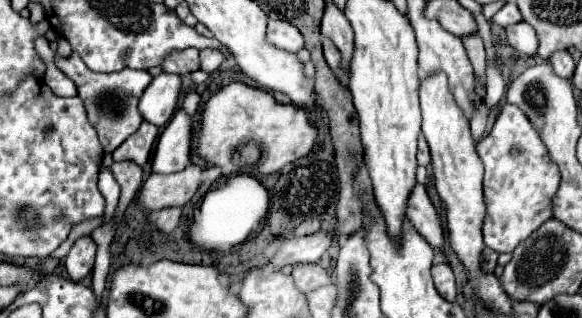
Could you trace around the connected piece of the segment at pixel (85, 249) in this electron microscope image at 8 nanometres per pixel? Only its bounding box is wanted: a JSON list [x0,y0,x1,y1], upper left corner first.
[65,236,97,282]

